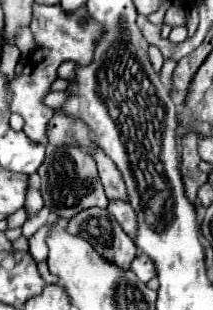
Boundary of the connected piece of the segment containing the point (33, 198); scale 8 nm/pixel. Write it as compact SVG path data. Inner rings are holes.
M31 185L29 191L27 191L25 209L27 209L27 217L33 217L33 215L39 213L39 209L43 209L43 197L41 197L41 193L35 185Z

